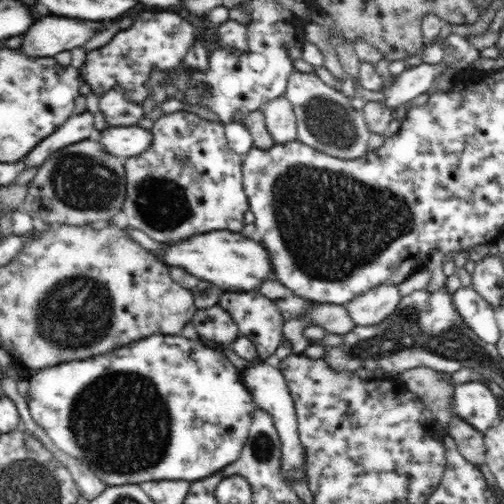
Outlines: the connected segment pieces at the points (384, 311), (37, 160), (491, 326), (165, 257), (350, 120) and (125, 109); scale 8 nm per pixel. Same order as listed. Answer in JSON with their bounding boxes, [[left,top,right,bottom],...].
[[344,282,402,327],[24,111,96,166],[451,286,501,344],[160,230,273,292],[285,69,371,160],[99,86,142,126]]

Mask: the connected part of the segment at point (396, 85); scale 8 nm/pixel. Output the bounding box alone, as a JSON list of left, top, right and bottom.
[385,62,447,110]

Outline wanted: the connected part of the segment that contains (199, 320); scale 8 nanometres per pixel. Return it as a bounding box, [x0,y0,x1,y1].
[192,304,239,346]

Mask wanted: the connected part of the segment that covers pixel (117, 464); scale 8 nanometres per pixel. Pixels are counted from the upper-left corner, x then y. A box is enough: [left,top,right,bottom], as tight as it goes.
[26,335,258,486]

